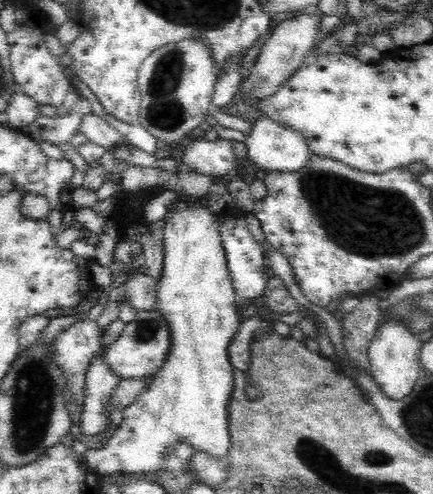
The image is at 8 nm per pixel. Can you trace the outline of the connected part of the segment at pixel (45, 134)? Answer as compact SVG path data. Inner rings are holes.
M79 96L78 104L69 108L65 116L48 118L41 115L30 126L22 128L21 132L24 132L25 136L33 139L37 144L41 140L47 140L53 146L61 146L61 144L71 142L73 136L78 133L82 119L92 112L89 101Z

